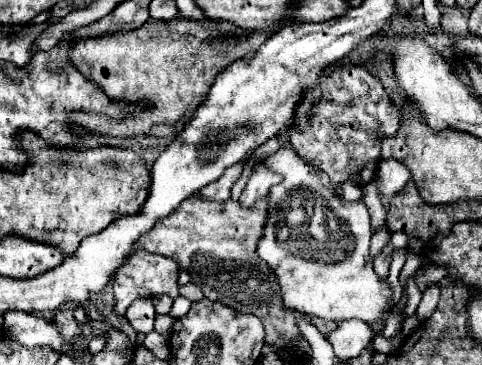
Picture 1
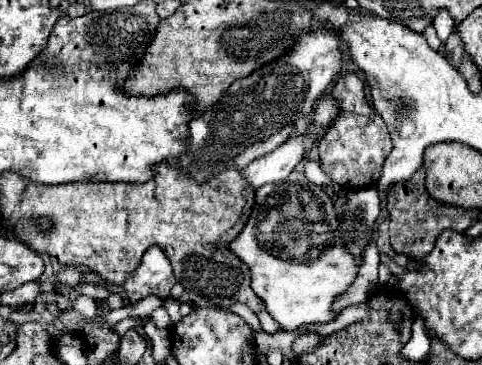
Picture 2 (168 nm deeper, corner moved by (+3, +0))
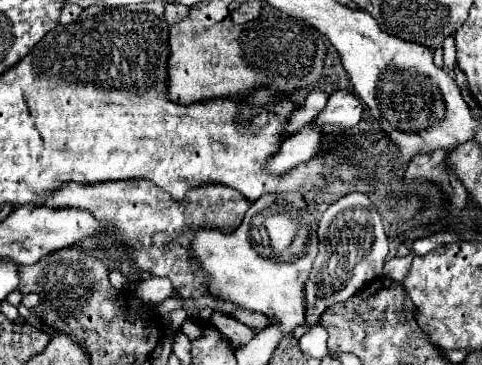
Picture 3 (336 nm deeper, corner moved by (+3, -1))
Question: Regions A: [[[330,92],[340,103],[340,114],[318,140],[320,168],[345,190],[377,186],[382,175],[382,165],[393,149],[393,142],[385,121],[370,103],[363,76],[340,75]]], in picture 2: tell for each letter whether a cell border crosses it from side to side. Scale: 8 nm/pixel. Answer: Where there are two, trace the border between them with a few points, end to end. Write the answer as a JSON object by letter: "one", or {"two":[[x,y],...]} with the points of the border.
{"A":"one"}

